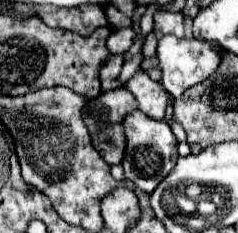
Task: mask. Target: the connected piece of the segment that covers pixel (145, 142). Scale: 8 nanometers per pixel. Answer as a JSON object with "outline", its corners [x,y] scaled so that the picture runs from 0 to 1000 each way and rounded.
{"outline":[[[563,468],[529,511],[513,519],[521,579],[529,579],[529,665],[513,674],[513,717],[521,717],[521,760],[555,777],[588,820],[639,828],[681,760],[697,760],[748,682],[748,605],[731,571],[714,562],[697,519],[655,519],[630,511],[622,494],[597,494],[597,476]]]}

